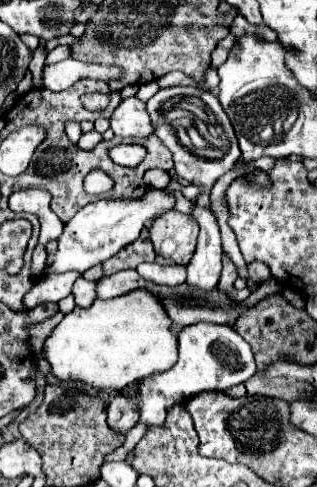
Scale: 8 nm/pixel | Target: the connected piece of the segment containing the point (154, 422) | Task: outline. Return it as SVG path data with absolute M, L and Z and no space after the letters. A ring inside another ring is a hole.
M208 322L184 326L178 332L178 344L180 344L180 356L170 370L158 372L142 382L134 382L124 388L128 396L138 400L140 422L148 426L162 426L166 420L164 408L172 404L180 404L184 398L196 396L206 390L236 386L254 374L256 362L254 362L252 348L232 326L208 324Z

